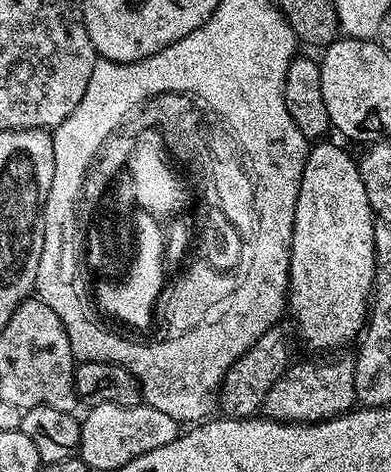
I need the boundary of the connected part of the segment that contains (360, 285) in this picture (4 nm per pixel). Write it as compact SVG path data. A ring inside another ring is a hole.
M319 140L307 151L307 163L297 196L297 208L291 237L291 263L289 264L288 296L285 303L289 318L295 321L303 342L311 350L339 352L342 346L358 339L369 321L369 307L375 288L375 228L369 196L361 180L359 163L350 158L331 140Z

